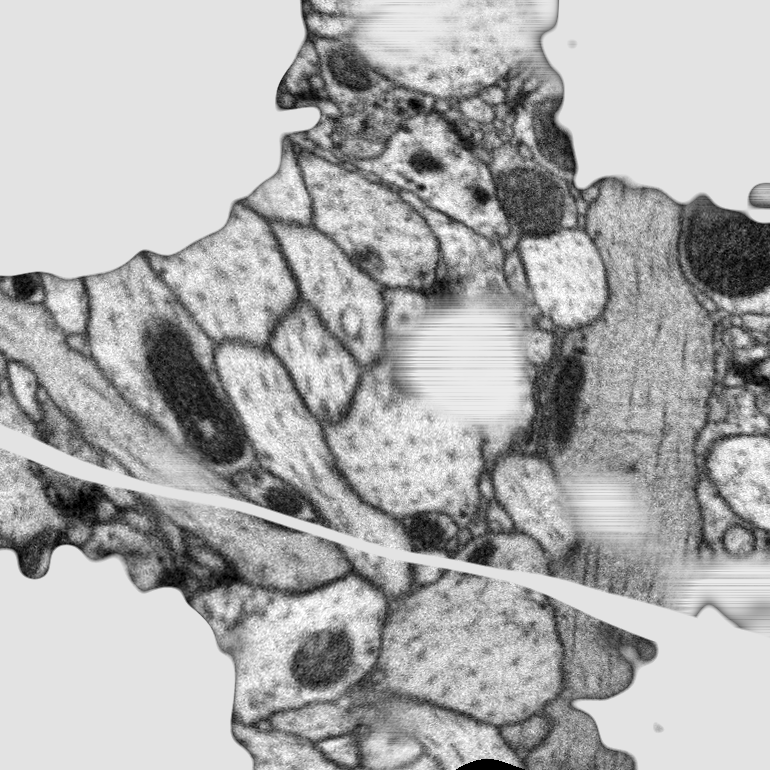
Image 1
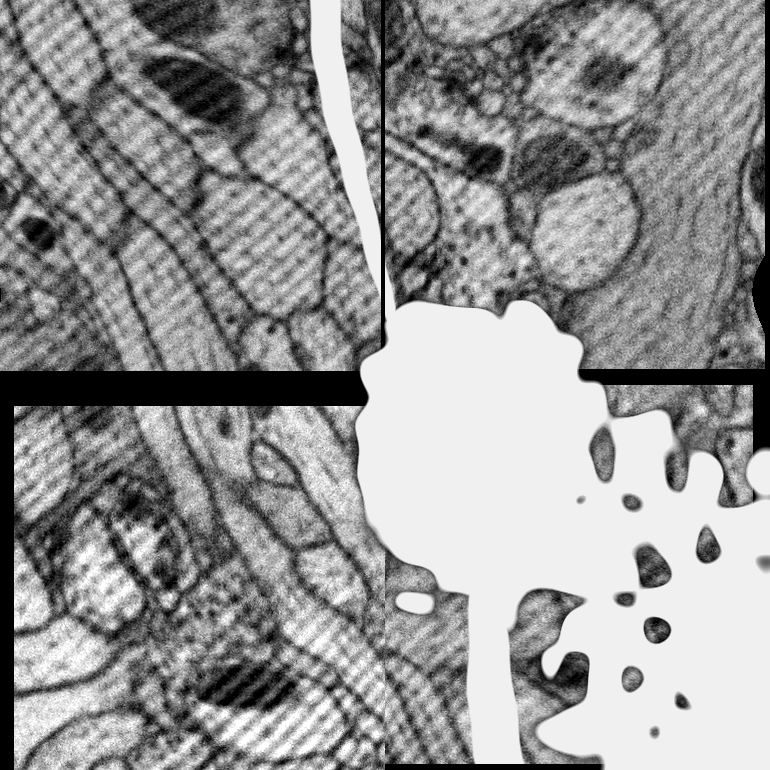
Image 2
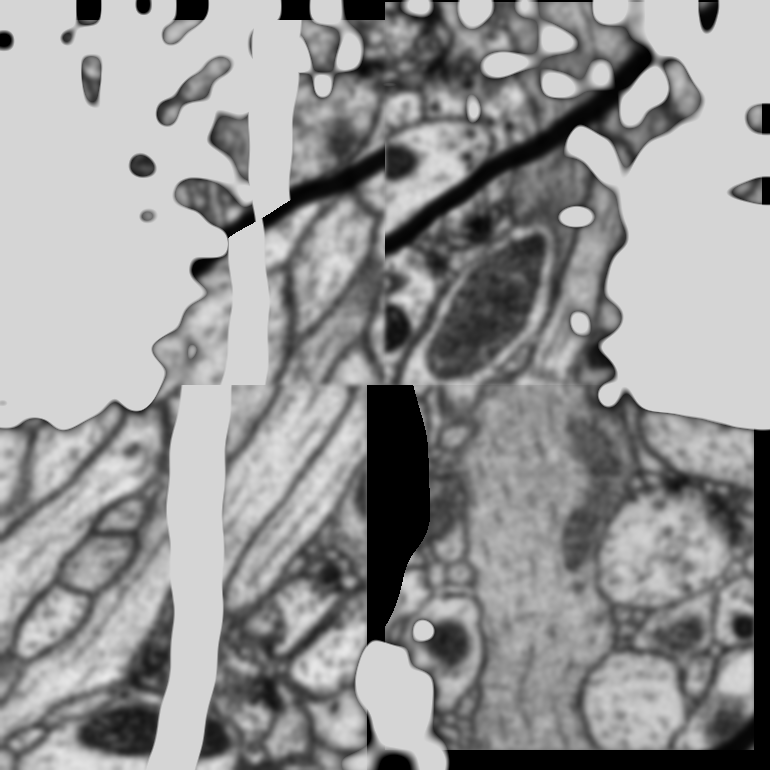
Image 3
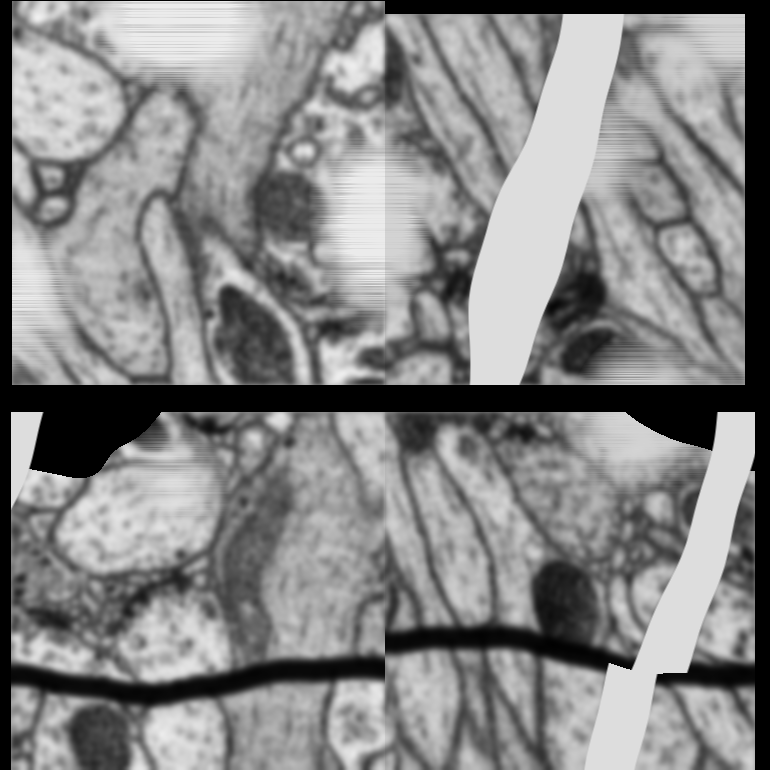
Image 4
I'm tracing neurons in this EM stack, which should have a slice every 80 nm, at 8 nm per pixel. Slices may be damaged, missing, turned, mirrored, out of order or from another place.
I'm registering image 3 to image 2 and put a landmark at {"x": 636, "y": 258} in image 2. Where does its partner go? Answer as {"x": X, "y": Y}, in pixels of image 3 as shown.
{"x": 580, "y": 726}

